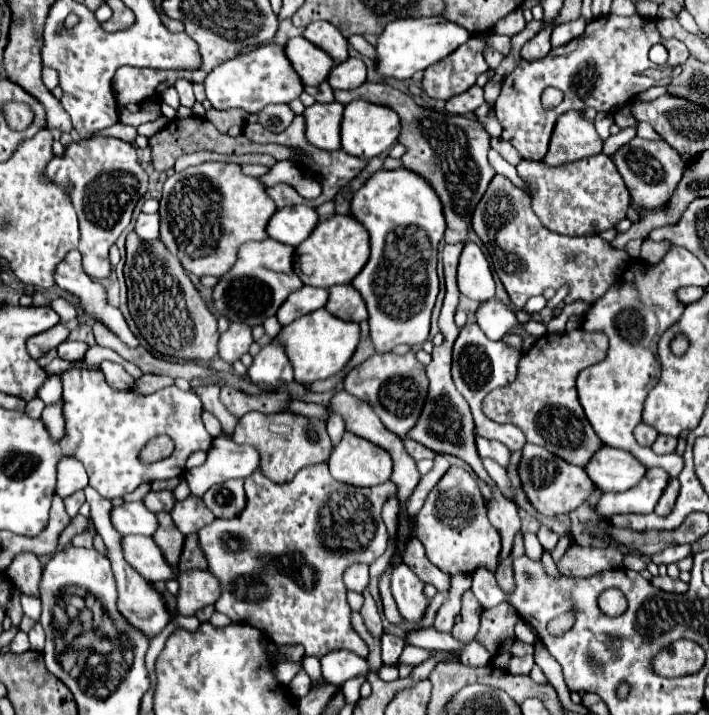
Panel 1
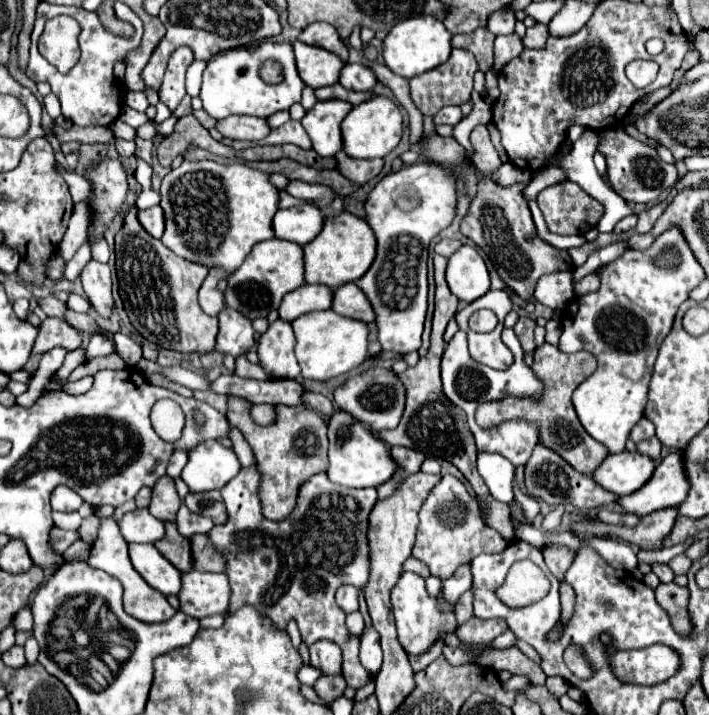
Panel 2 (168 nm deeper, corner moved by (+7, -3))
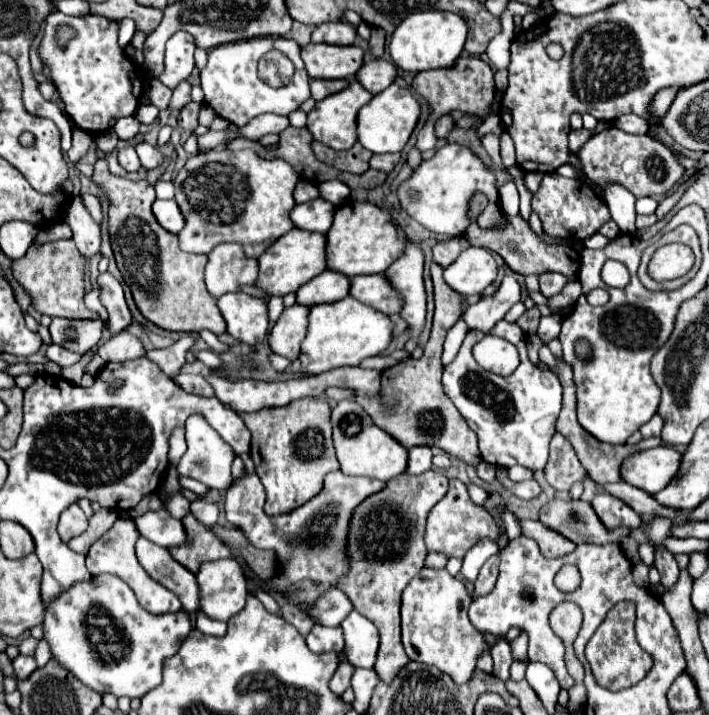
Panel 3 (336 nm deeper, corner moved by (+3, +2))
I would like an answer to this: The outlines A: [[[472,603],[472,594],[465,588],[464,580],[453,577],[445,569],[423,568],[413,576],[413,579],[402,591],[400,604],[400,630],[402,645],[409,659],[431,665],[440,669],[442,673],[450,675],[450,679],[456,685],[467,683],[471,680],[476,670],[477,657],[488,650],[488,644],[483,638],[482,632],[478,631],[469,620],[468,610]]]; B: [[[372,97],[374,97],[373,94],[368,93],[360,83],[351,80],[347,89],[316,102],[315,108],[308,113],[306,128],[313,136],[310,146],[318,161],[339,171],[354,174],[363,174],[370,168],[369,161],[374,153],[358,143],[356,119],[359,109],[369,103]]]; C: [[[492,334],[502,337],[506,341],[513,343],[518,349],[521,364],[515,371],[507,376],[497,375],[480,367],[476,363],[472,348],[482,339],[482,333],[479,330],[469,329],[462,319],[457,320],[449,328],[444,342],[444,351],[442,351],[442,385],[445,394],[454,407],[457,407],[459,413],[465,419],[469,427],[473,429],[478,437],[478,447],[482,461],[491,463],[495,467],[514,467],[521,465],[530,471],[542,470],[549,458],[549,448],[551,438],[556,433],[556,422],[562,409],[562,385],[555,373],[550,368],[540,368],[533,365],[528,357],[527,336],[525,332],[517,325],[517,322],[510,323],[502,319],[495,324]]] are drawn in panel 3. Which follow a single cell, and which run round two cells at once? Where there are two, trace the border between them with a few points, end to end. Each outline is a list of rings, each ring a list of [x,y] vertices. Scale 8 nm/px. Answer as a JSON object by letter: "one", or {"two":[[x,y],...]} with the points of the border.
{"A":"one","B":{"two":[[313,140],[318,140],[337,150],[348,148],[357,142]]},"C":{"two":[[469,329],[463,336],[458,352],[452,361],[444,366]]}}

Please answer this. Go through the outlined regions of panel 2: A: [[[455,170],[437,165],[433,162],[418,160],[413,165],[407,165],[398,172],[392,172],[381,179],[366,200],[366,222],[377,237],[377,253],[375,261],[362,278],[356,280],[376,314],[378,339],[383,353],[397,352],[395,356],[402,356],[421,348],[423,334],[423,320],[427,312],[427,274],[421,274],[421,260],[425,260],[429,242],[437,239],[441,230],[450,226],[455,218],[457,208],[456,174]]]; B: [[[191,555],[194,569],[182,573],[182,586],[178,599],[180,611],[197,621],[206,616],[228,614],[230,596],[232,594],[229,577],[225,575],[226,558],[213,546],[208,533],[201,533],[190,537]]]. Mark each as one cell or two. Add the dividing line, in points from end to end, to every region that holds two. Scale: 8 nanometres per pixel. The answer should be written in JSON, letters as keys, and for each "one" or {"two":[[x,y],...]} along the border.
{"A":"one","B":{"two":[[193,569],[208,571],[223,573]]}}

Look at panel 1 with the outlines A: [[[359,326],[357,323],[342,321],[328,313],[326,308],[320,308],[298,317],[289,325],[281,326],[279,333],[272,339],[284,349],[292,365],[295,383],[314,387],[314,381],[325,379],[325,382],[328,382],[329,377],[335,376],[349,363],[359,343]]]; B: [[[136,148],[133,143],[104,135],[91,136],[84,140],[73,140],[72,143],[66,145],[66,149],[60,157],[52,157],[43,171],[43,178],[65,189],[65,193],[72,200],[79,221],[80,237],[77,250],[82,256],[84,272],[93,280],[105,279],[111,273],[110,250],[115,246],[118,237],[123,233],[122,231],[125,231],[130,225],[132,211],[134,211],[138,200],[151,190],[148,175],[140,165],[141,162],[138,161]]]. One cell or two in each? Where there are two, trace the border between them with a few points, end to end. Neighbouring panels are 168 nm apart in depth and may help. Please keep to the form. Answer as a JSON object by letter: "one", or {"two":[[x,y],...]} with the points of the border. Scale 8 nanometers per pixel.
{"A":"one","B":"one"}

